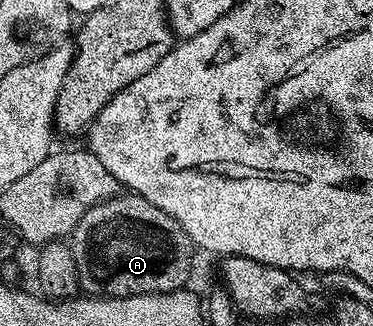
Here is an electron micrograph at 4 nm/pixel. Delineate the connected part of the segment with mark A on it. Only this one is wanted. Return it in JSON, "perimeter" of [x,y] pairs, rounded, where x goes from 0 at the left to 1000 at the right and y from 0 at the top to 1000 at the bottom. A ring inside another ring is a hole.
{"perimeter":[[[316,592],[233,641],[212,690],[201,690],[190,755],[228,905],[316,917],[458,899],[488,890],[517,831],[523,761],[491,690],[458,653],[437,653],[405,617],[354,592]]]}

